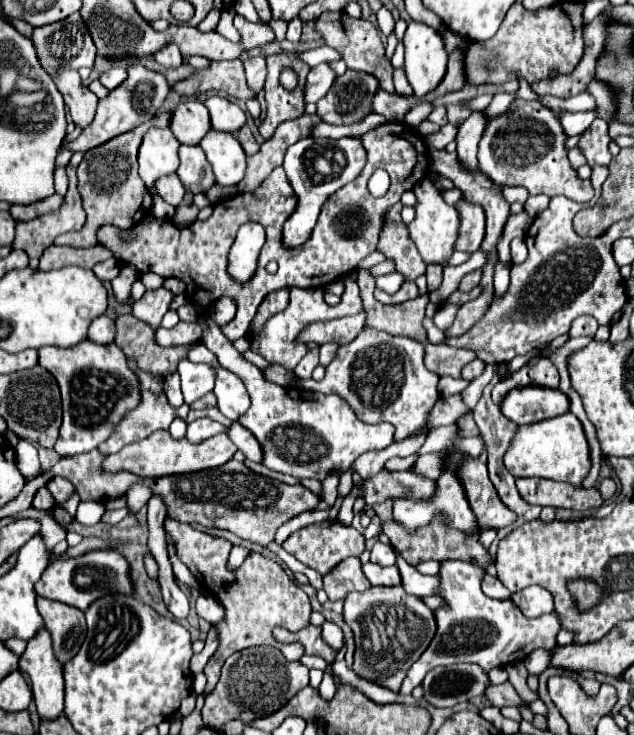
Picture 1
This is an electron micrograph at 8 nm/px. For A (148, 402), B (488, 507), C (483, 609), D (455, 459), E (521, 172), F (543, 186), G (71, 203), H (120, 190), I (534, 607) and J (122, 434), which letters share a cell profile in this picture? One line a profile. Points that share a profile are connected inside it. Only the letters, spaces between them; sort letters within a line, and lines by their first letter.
A J
B D
C
E F
G
H
I

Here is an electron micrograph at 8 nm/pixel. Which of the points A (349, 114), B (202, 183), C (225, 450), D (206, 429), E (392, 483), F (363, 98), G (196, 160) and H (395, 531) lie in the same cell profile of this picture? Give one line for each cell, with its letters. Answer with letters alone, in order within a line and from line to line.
A F
B G
C
D
E
H

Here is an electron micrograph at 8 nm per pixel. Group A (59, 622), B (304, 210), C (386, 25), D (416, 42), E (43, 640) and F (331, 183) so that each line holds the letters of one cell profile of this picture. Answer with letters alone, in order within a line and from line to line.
A
B F
C
D
E

